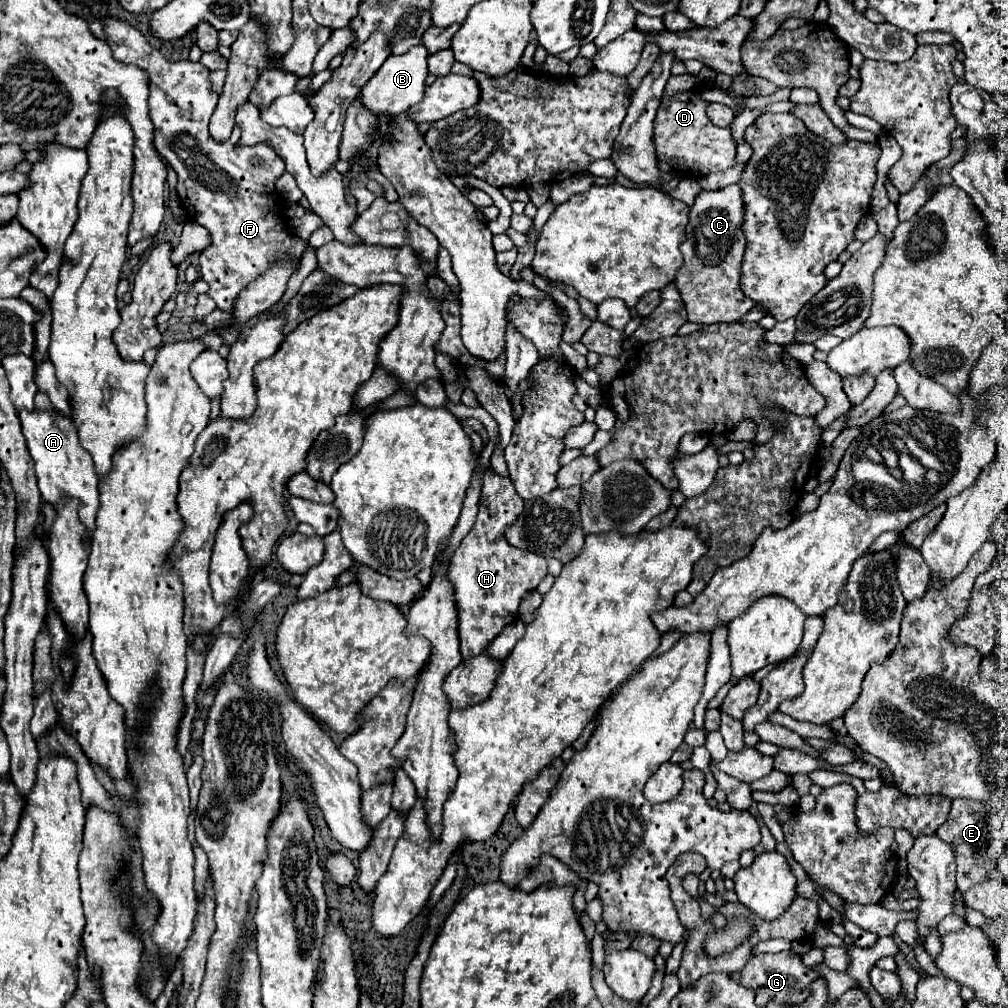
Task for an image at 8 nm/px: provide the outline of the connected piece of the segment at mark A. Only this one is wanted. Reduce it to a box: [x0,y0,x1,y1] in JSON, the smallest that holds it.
[21,412,99,546]

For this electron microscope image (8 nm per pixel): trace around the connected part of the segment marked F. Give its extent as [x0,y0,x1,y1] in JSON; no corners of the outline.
[105,18,307,312]

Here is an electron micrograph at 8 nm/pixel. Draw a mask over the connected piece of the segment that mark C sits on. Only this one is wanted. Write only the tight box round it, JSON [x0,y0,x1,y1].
[675,184,755,324]

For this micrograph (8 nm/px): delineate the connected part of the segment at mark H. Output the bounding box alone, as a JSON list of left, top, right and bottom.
[447,470,547,660]

